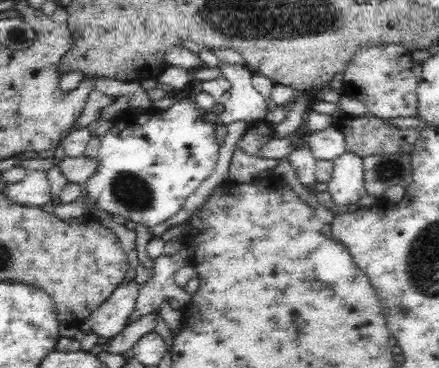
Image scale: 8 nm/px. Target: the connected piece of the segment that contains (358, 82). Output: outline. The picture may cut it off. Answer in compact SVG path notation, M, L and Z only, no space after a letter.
M399 44L361 48L344 70L343 94L361 100L374 117L409 118L417 112L417 80L422 63L412 58L411 52Z

